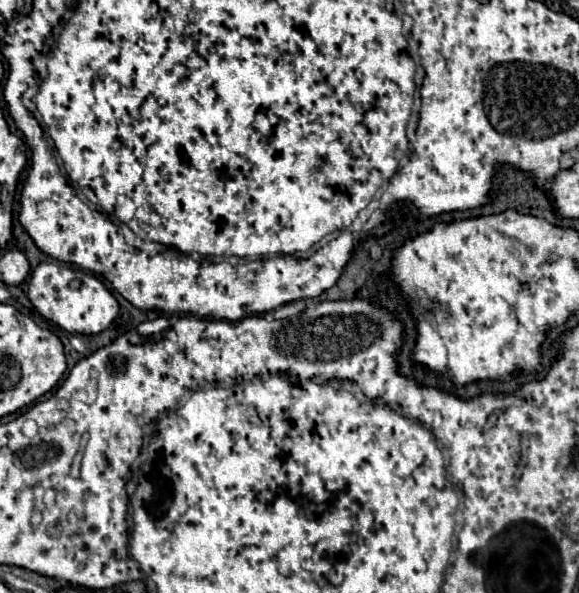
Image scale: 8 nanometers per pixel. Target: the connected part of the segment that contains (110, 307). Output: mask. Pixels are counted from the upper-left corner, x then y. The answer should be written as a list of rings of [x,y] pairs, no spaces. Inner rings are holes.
[[[39,263],[31,273],[27,295],[29,295],[29,301],[33,303],[33,307],[45,319],[57,323],[59,327],[63,327],[69,333],[95,335],[95,333],[107,329],[119,313],[117,299],[93,273],[71,269],[67,265]]]

